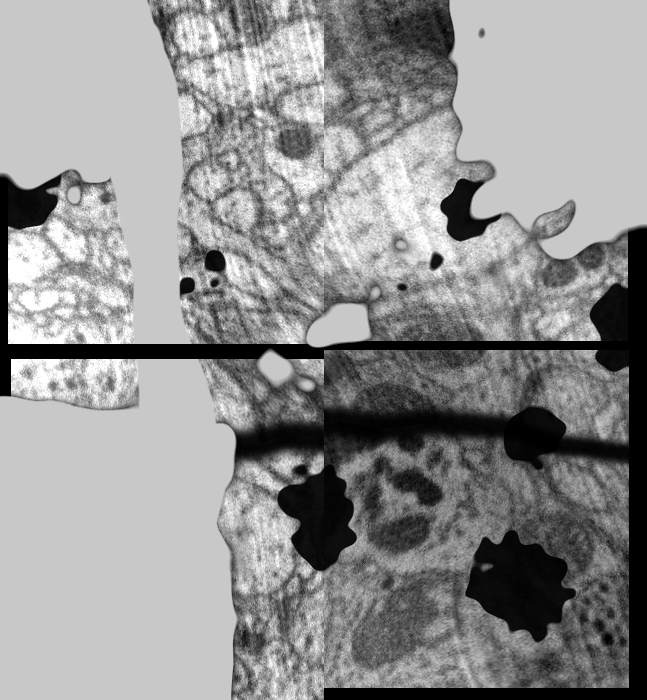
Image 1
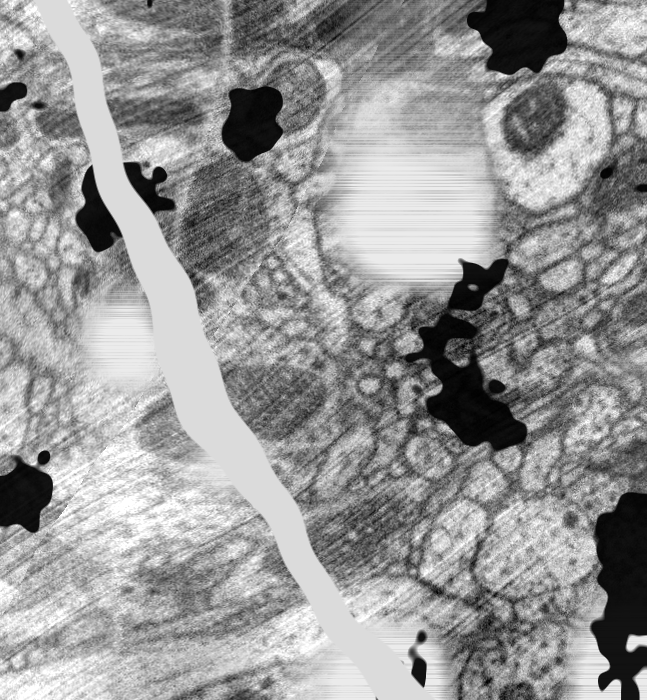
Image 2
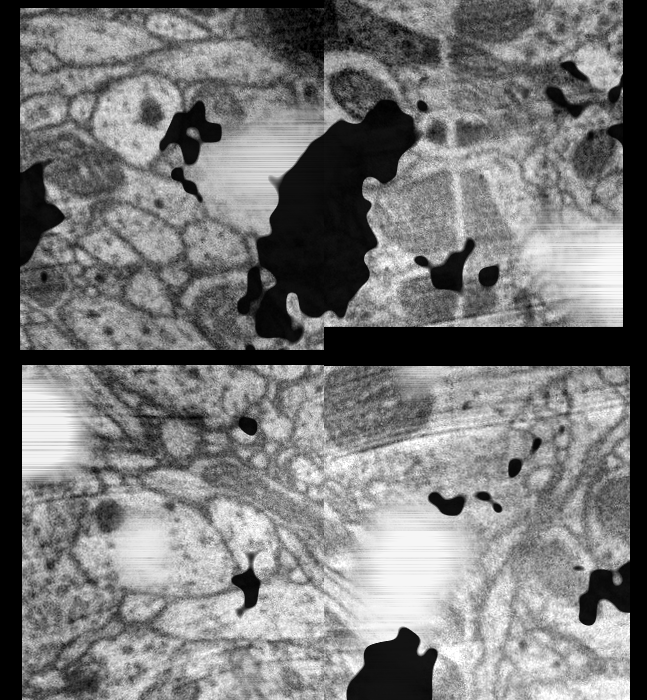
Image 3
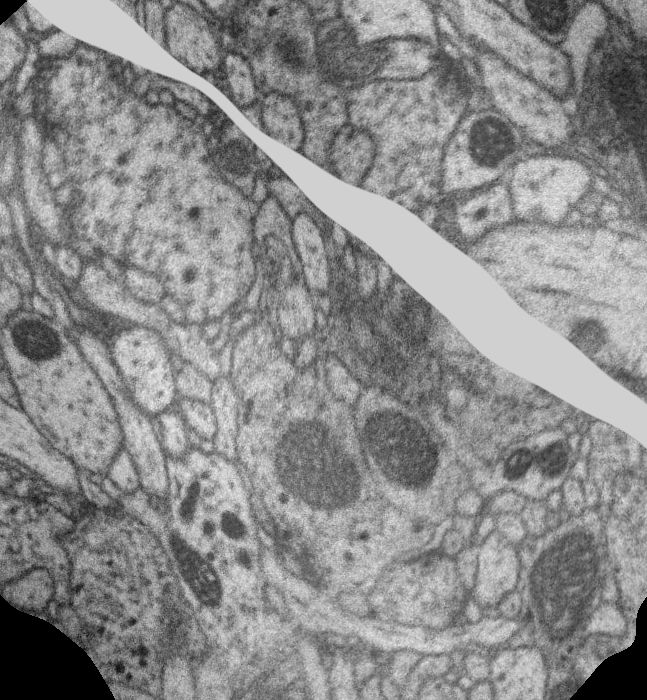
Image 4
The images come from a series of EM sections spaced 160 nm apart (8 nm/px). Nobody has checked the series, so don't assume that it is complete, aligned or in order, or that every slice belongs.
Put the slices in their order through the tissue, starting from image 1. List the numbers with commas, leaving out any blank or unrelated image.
1, 4, 3, 2

